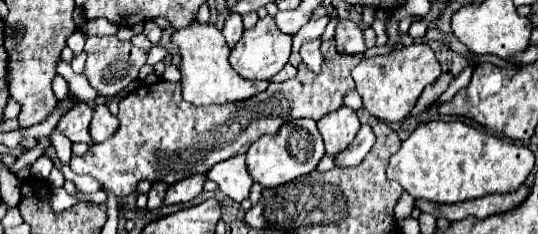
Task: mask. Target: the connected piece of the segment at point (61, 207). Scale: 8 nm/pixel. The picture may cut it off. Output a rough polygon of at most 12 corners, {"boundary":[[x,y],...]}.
{"boundary":[[64,187],[52,189],[50,205],[56,213],[80,201],[105,204],[106,192],[70,195]]}

